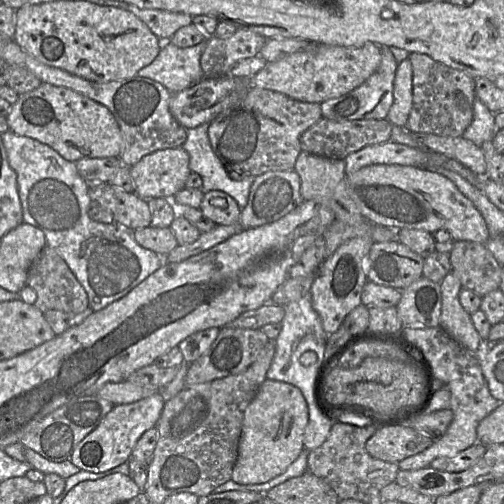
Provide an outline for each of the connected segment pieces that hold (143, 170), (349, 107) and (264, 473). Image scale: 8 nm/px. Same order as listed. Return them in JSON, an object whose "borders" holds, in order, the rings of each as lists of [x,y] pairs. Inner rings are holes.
{"borders":[[[[182,146],[155,151],[130,167],[134,192],[145,200],[175,198],[190,173],[189,154]]],[[[389,47],[380,49],[381,63],[364,83],[347,94],[320,103],[323,118],[337,122],[387,118],[393,103],[393,85],[398,63]]],[[[265,379],[244,411],[238,456],[232,470],[231,479],[243,485],[261,484],[282,474],[304,450],[303,434],[307,424],[308,406],[301,391],[289,383]]]]}

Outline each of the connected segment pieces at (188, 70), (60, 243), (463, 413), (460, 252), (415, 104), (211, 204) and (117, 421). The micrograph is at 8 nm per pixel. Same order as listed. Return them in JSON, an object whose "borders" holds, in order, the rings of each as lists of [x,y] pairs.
{"borders":[[[[208,38],[187,48],[163,41],[157,57],[152,63],[141,68],[137,76],[159,82],[172,94],[194,86],[205,77],[200,58]]],[[[11,130],[1,134],[1,137],[8,162],[17,175],[23,222],[39,228],[45,235],[47,246],[62,256],[85,289],[90,309],[99,311],[124,297],[165,264],[161,255],[136,242],[133,231],[115,222],[100,223],[89,217],[88,211],[92,203],[89,196],[90,185],[79,174],[75,162],[64,159],[50,146],[29,137],[19,136]]],[[[487,384],[476,393],[473,401],[464,406],[453,406],[454,417],[446,432],[424,451],[408,457],[399,463],[399,471],[418,470],[429,467],[430,463],[440,457],[453,457],[477,442],[477,427],[479,423],[500,405],[500,401],[492,396]]],[[[454,241],[449,258],[452,271],[459,278],[462,288],[469,289],[480,297],[493,290],[500,289],[502,267],[485,244],[474,241]]],[[[412,52],[407,59],[411,62],[412,77],[412,109],[406,128],[412,133],[427,133],[440,136],[463,136],[473,120],[473,105],[475,96],[475,80],[463,71],[446,66],[433,60],[426,54]]],[[[219,190],[204,193],[200,210],[216,225],[232,225],[240,220],[241,208],[237,202]]],[[[158,392],[128,404],[118,404],[102,419],[99,425],[75,447],[69,460],[79,469],[99,473],[127,462],[145,431],[156,427],[166,398]]]]}

